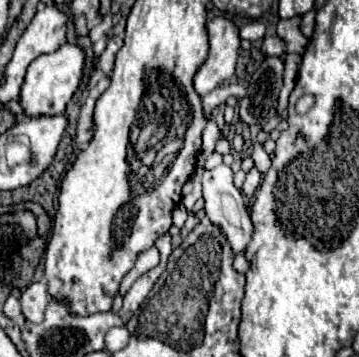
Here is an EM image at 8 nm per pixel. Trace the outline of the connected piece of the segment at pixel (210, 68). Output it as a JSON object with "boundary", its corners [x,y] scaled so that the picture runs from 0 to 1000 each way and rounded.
{"boundary":[[[604,45],[577,62],[577,90],[588,129],[582,157],[543,207],[543,252],[554,269],[571,269],[655,207],[671,123],[666,73],[627,45]]]}

